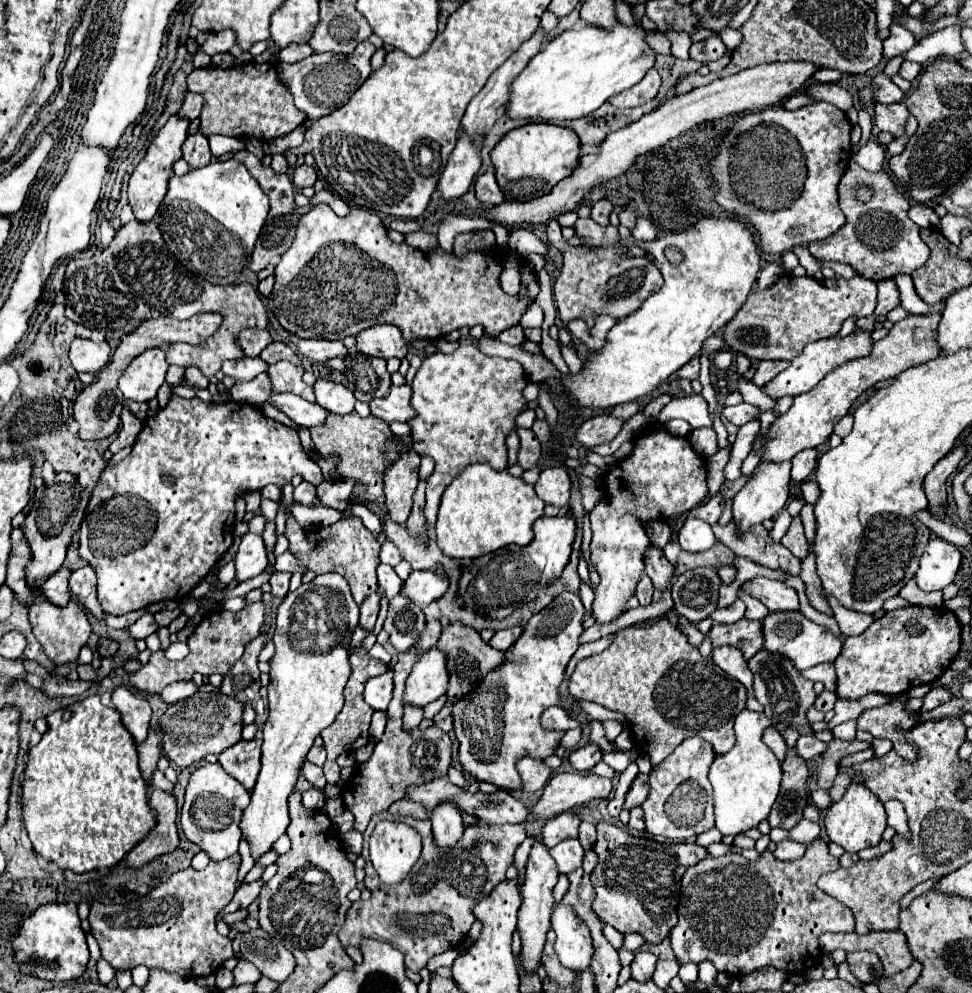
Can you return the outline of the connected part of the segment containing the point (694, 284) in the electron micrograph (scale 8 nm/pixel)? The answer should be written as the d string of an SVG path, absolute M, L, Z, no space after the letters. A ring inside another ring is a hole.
M705 216L681 232L665 234L653 242L641 242L639 248L645 248L649 254L655 256L655 264L659 266L661 274L665 276L663 288L659 292L651 294L637 312L619 320L611 328L603 350L593 352L585 360L585 366L579 374L563 376L563 382L569 388L567 394L571 396L571 402L581 408L591 408L593 412L639 400L641 396L655 390L659 386L659 382L667 380L673 372L677 372L681 366L685 366L693 356L697 356L703 340L707 340L709 336L719 332L737 314L737 310L745 304L747 294L751 292L751 288L757 280L757 272L761 268L759 248L755 244L753 232L747 228L747 224L743 220L729 218L729 216L725 216L725 218ZM671 248L677 248L683 254L683 260L679 264L671 264L671 260L667 256L667 252L671 252Z

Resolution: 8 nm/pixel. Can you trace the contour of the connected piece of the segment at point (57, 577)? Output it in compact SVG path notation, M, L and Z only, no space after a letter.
M59 568L43 586L41 586L41 592L43 596L47 596L49 602L53 602L55 606L67 606L69 602L69 586L67 586L67 580L69 580L71 572L67 568Z

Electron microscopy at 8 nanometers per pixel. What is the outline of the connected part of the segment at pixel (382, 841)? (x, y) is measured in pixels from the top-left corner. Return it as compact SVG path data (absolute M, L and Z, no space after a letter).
M381 820L369 839L370 859L385 884L399 884L419 858L419 834L401 820Z

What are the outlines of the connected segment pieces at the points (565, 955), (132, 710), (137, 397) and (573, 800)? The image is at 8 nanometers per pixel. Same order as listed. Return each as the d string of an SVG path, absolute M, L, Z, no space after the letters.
M557 904L551 914L551 926L557 934L555 952L561 964L577 974L589 968L593 956L593 940L589 928L577 918L577 912L573 912L569 906Z
M117 686L111 694L111 700L113 700L113 708L117 708L121 714L125 728L133 734L135 742L141 744L147 738L147 730L149 730L149 718L151 718L149 702L141 694L125 686Z
M159 348L145 350L139 354L119 378L119 390L127 400L149 402L155 398L159 386L165 382L165 372L169 364L165 352Z
M555 774L543 790L543 796L533 808L535 818L549 820L561 812L571 810L573 806L581 806L589 800L603 798L607 800L611 794L611 780L601 778L597 774L581 776L581 774Z

